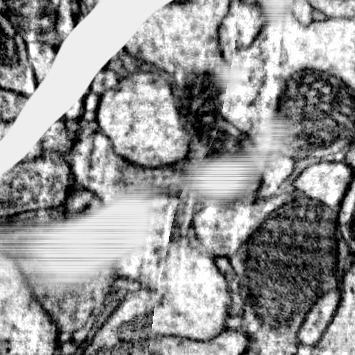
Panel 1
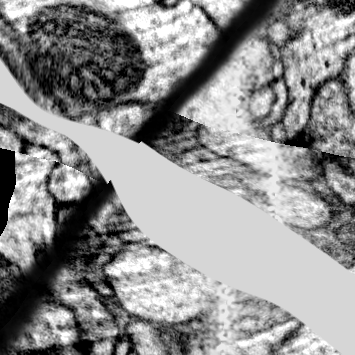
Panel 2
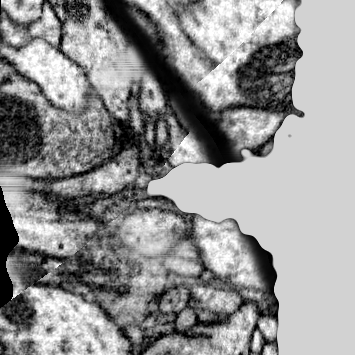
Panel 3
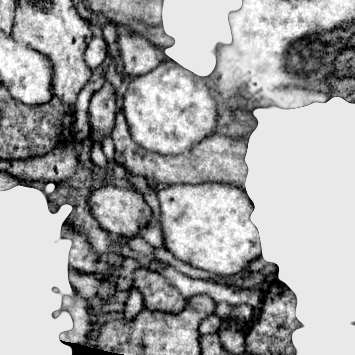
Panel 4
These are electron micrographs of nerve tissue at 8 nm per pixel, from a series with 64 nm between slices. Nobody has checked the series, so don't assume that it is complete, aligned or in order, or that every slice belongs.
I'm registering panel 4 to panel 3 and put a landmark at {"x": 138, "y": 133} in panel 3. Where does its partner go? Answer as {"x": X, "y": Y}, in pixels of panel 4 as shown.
{"x": 85, "y": 127}

